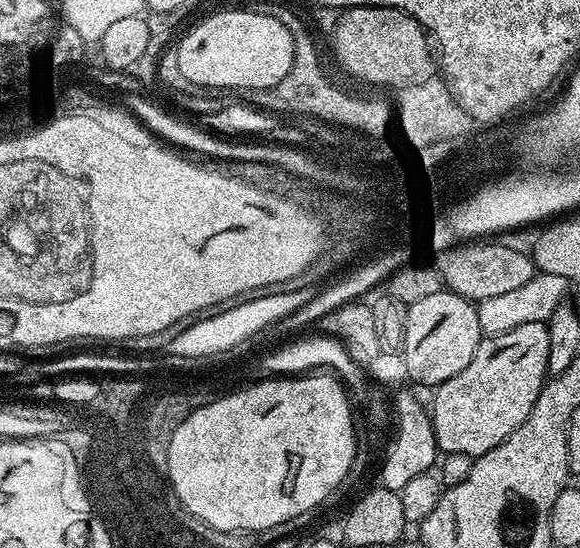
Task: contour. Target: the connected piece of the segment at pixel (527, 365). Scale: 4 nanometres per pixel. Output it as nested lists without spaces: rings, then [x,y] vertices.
[[[526,322],[526,326],[514,326],[514,330],[506,330],[506,334],[484,336],[478,350],[474,350],[474,358],[470,358],[470,366],[454,374],[454,378],[435,385],[436,397],[432,404],[430,400],[430,415],[437,449],[444,454],[461,452],[475,458],[494,450],[494,446],[514,434],[534,410],[534,402],[549,379],[549,358],[550,334],[545,322]]]

